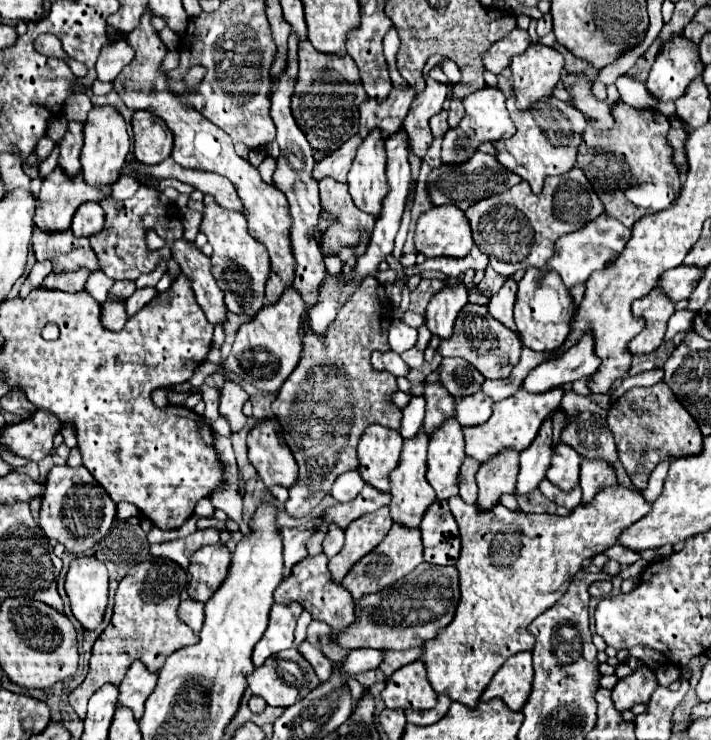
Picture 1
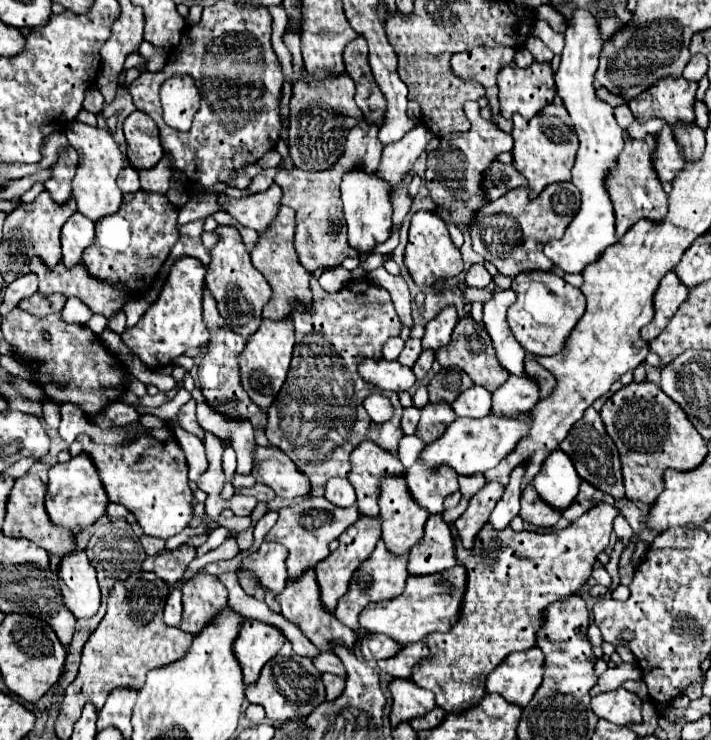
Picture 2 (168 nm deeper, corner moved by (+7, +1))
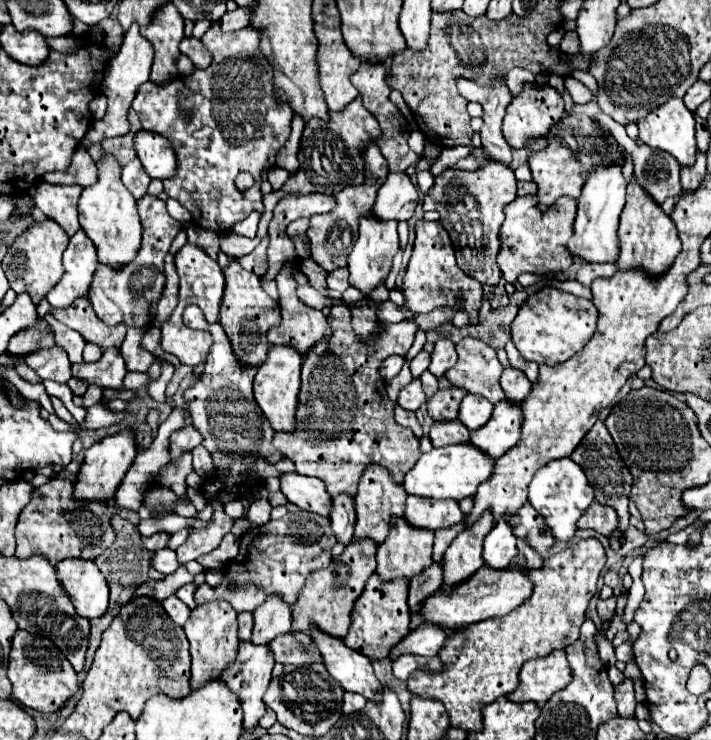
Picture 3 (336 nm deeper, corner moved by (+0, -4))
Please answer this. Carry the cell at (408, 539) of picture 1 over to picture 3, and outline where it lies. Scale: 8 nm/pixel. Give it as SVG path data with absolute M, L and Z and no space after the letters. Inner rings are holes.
M373 573L351 611L351 627L343 639L345 645L367 655L369 659L385 659L389 655L389 649L399 643L409 631L407 587L409 579L395 579L395 583L383 583L383 579Z

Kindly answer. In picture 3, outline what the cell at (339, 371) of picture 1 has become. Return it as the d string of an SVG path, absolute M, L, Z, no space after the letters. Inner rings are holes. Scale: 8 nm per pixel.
M347 305L331 307L329 325L333 335L311 347L307 359L303 359L299 409L295 413L297 429L291 433L275 433L273 447L291 459L299 471L301 467L309 467L307 475L319 477L331 497L339 493L355 495L367 463L383 463L393 473L395 481L401 483L423 453L415 433L393 419L395 403L387 395L387 385L379 375L379 367L389 355L407 355L417 325L413 321L395 325L379 323L379 355L375 355L377 335L371 333L367 341L355 335Z

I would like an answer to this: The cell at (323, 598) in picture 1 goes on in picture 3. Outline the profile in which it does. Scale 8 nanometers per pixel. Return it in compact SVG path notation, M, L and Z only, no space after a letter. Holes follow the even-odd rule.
M311 627L311 639L319 647L329 675L337 679L343 689L361 693L365 699L381 701L383 689L373 673L371 659L347 647L343 639L335 639L333 635L319 631L319 627Z

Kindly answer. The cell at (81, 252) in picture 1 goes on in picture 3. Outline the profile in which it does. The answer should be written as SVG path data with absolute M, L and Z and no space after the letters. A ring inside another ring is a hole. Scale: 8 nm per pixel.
M43 299L37 305L37 311L51 313L57 321L61 321L63 325L81 333L85 337L85 341L97 343L103 349L119 347L127 333L127 327L123 327L123 323L117 323L115 327L107 327L107 323L103 323L103 319L99 319L95 315L89 299L75 299L75 303L71 303L71 307L67 307L67 309L55 309Z

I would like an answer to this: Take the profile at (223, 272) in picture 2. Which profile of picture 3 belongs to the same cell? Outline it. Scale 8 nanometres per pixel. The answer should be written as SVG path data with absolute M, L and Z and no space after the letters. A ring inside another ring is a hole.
M231 259L231 263L223 269L223 275L225 275L225 293L221 301L219 323L227 331L227 337L239 361L245 365L261 365L269 349L267 329L277 325L281 319L279 303L263 291L259 277L251 271L245 271L237 259Z

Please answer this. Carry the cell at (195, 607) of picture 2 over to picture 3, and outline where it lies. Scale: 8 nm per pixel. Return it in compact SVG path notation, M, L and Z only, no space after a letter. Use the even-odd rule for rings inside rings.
M227 601L203 603L203 605L197 605L191 611L191 617L183 625L183 629L185 629L185 635L187 635L189 643L191 643L191 659L193 659L193 665L191 665L191 689L199 689L209 679L219 677L221 671L235 659L237 645L239 645L237 613Z

